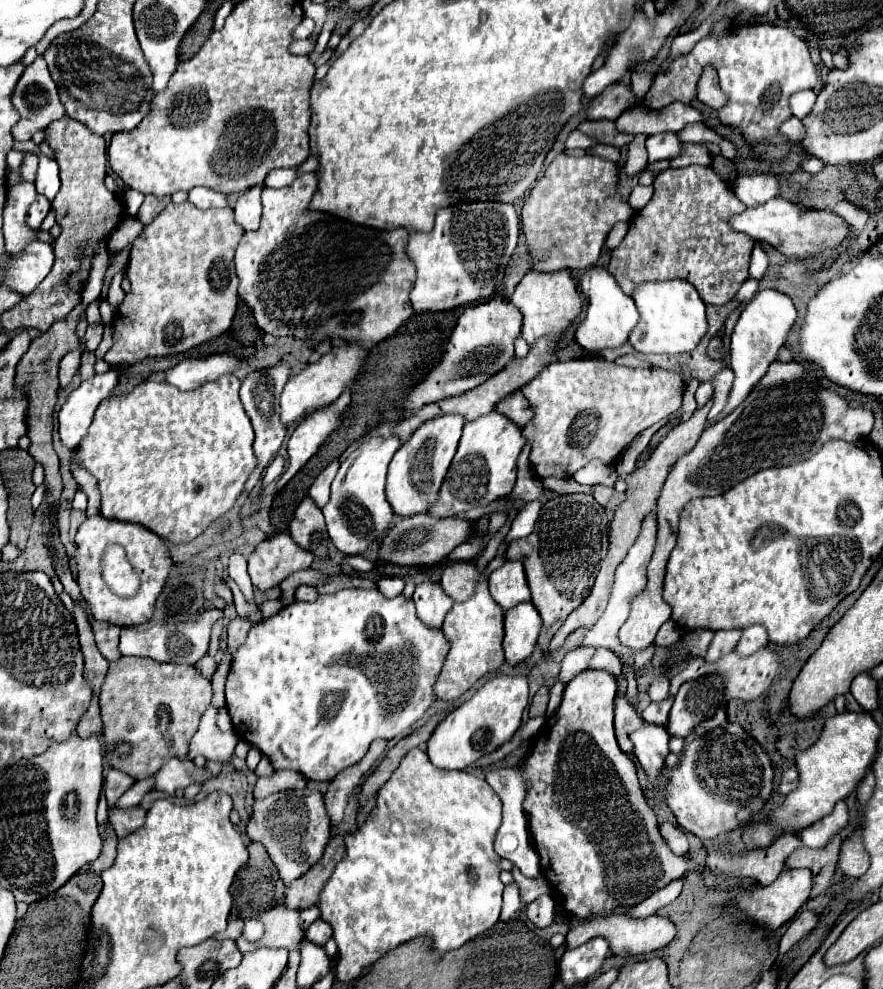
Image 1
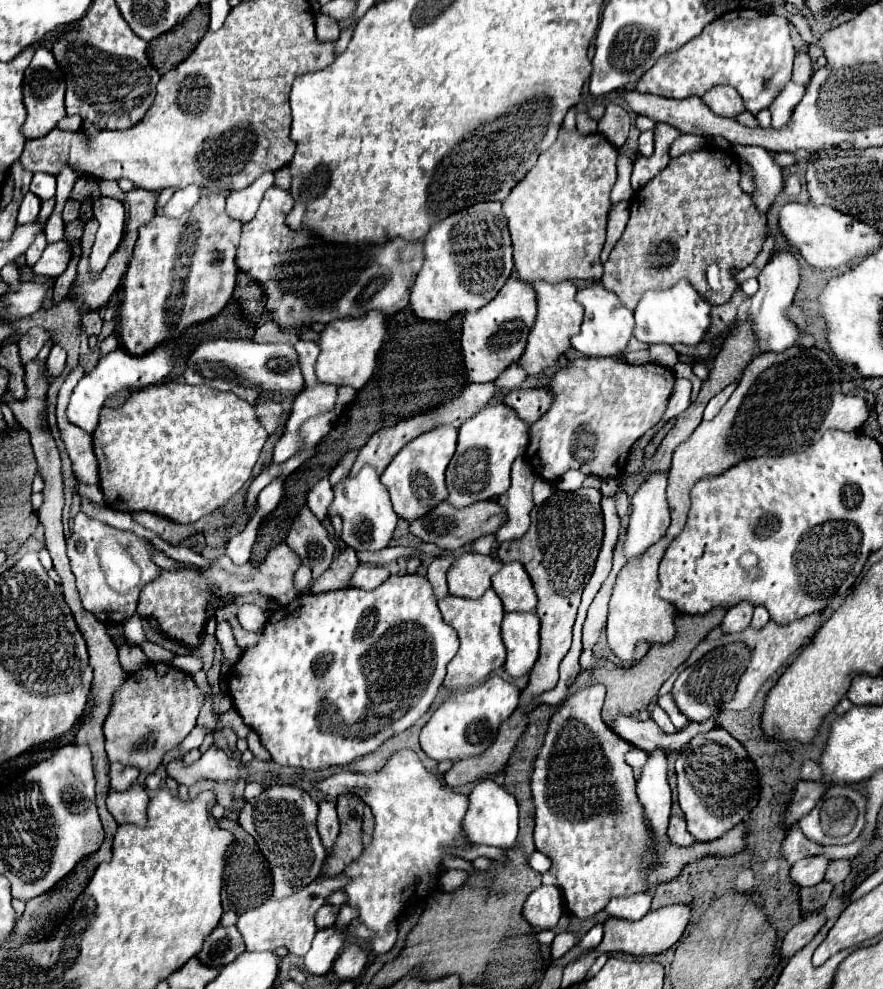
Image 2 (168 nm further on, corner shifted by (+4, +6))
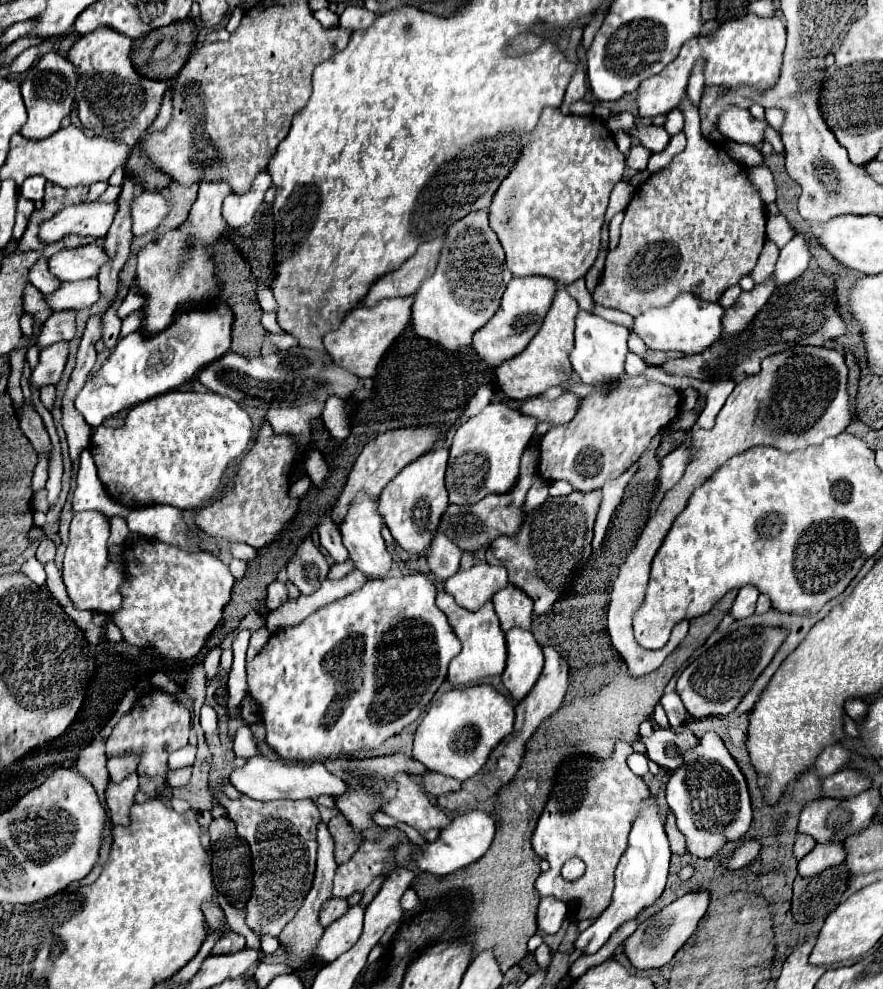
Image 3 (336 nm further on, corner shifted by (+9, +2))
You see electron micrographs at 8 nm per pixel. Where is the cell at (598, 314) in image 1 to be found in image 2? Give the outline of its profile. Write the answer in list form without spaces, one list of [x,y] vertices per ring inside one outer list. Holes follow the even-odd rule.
[[[592,283],[578,291],[576,301],[584,307],[582,331],[574,335],[572,347],[586,357],[622,357],[626,345],[634,331],[634,313],[618,303],[618,297],[602,287],[602,283]]]

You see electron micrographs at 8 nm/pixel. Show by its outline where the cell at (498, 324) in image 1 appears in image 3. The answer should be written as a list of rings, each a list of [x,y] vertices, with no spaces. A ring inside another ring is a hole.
[[[513,277],[509,281],[499,309],[481,329],[473,333],[473,341],[471,341],[471,349],[479,355],[479,359],[489,369],[495,369],[501,363],[513,359],[527,347],[527,343],[533,339],[535,331],[539,329],[539,323],[543,321],[547,307],[551,307],[551,295],[555,293],[555,289],[559,287],[555,287],[551,279],[543,279],[543,277]]]

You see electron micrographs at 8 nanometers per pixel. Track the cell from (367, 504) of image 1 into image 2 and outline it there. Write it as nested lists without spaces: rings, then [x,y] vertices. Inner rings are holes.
[[[362,467],[356,477],[346,477],[338,483],[338,487],[334,489],[330,515],[338,515],[344,521],[342,539],[356,551],[380,551],[388,547],[398,521],[396,513],[392,511],[388,491],[380,483],[380,477],[374,467]]]

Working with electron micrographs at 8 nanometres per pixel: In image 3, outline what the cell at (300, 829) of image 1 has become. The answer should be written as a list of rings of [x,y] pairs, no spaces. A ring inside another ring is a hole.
[[[217,795],[219,803],[237,827],[237,833],[247,839],[253,857],[253,891],[247,901],[247,925],[255,933],[279,937],[283,927],[299,911],[307,897],[315,873],[315,829],[319,811],[311,799],[303,801],[253,801],[241,797],[237,801]]]

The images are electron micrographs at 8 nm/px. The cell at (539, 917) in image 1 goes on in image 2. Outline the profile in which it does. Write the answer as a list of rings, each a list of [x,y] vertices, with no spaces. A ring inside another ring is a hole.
[[[542,885],[530,893],[524,905],[524,917],[530,925],[540,929],[554,929],[564,913],[560,889],[554,885]]]

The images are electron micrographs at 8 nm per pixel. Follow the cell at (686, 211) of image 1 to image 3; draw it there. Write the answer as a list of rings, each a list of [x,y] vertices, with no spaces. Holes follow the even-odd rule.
[[[687,97],[679,103],[679,107],[683,107],[687,119],[683,129],[687,135],[687,147],[673,157],[665,169],[653,173],[635,189],[635,195],[625,209],[619,245],[607,253],[603,277],[593,291],[595,303],[625,311],[633,317],[651,307],[665,307],[677,293],[683,291],[689,291],[703,301],[719,301],[727,287],[739,283],[739,279],[755,267],[765,243],[767,217],[761,197],[753,189],[751,181],[747,181],[747,169],[723,147],[711,145],[701,135],[699,113],[695,107],[687,107]]]

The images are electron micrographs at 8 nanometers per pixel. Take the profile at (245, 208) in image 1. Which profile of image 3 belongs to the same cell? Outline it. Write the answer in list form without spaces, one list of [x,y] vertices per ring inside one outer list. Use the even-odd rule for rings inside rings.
[[[261,171],[245,195],[229,193],[223,201],[223,219],[235,229],[249,225],[253,221],[257,209],[261,207],[265,191],[269,187],[271,187],[271,175],[267,171]]]

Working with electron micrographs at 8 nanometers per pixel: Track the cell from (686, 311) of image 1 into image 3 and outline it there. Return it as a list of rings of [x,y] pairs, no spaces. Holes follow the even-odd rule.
[[[681,293],[673,303],[659,309],[649,309],[633,319],[633,333],[637,333],[649,349],[681,351],[687,355],[701,353],[721,337],[723,307],[719,303],[703,301],[691,293]]]

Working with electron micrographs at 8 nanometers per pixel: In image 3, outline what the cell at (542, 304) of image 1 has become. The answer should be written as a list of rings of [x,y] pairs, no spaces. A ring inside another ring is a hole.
[[[557,289],[553,295],[553,303],[551,309],[547,311],[537,335],[531,339],[531,343],[525,347],[523,353],[519,353],[517,357],[509,359],[507,363],[499,365],[499,369],[495,369],[499,387],[503,389],[503,393],[511,399],[527,399],[527,397],[537,397],[543,391],[547,391],[553,385],[561,385],[569,379],[571,373],[571,363],[569,363],[569,351],[573,347],[573,319],[579,311],[579,305],[575,303],[575,299],[565,291],[565,289]]]

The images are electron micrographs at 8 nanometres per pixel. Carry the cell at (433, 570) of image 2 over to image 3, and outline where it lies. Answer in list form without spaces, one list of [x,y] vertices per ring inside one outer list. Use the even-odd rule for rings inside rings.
[[[435,535],[427,553],[427,563],[431,573],[435,575],[437,581],[445,581],[451,575],[459,571],[459,559],[461,559],[461,549],[455,547],[445,535]]]

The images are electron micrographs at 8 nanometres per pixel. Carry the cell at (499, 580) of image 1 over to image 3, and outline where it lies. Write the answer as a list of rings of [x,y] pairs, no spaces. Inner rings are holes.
[[[507,583],[493,595],[493,605],[503,631],[509,631],[511,627],[529,629],[533,615],[533,601],[519,587]]]

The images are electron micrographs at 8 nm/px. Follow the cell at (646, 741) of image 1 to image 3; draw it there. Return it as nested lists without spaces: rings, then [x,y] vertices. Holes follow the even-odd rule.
[[[649,795],[647,799],[643,799],[639,815],[631,827],[629,833],[629,845],[627,851],[623,853],[617,871],[615,871],[615,893],[613,893],[613,901],[611,905],[601,913],[601,917],[597,921],[591,923],[589,929],[585,929],[577,941],[575,947],[585,951],[585,953],[597,953],[607,939],[611,937],[611,933],[625,921],[633,919],[639,915],[639,911],[643,911],[645,907],[653,905],[659,895],[665,889],[665,881],[667,881],[667,869],[669,869],[669,859],[671,859],[671,851],[669,851],[669,841],[665,835],[665,827],[663,827],[663,819],[659,815],[659,805],[657,805],[657,797]]]

